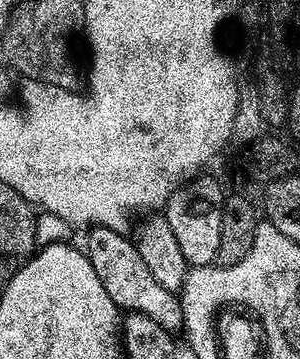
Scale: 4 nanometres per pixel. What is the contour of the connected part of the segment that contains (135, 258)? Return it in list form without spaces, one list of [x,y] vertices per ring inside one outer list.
[[[90,226],[87,234],[89,234],[87,254],[91,265],[103,281],[107,293],[115,301],[117,308],[125,313],[146,315],[168,331],[180,332],[185,322],[185,313],[181,310],[181,299],[174,292],[159,285],[151,269],[147,269],[136,242],[130,236],[128,239],[128,234],[110,227]]]

